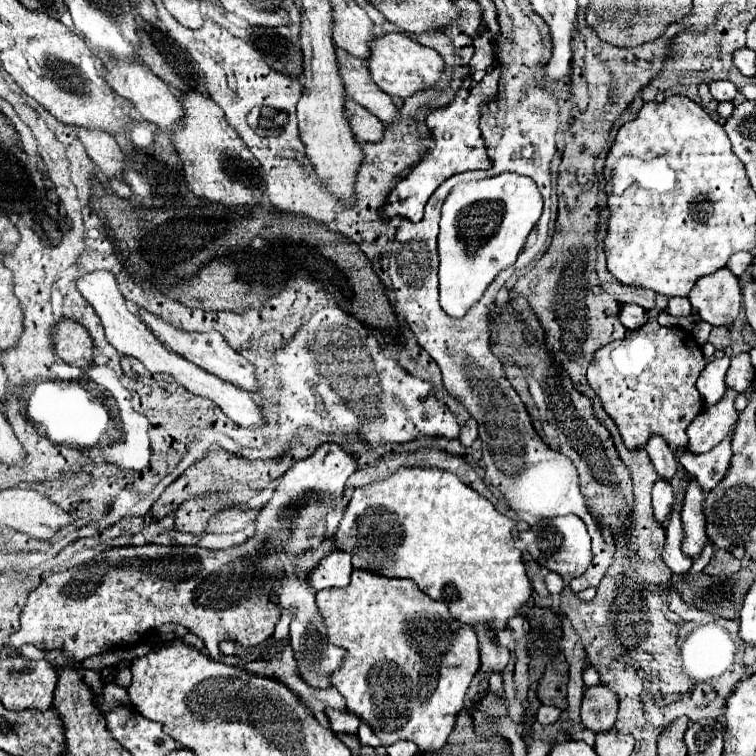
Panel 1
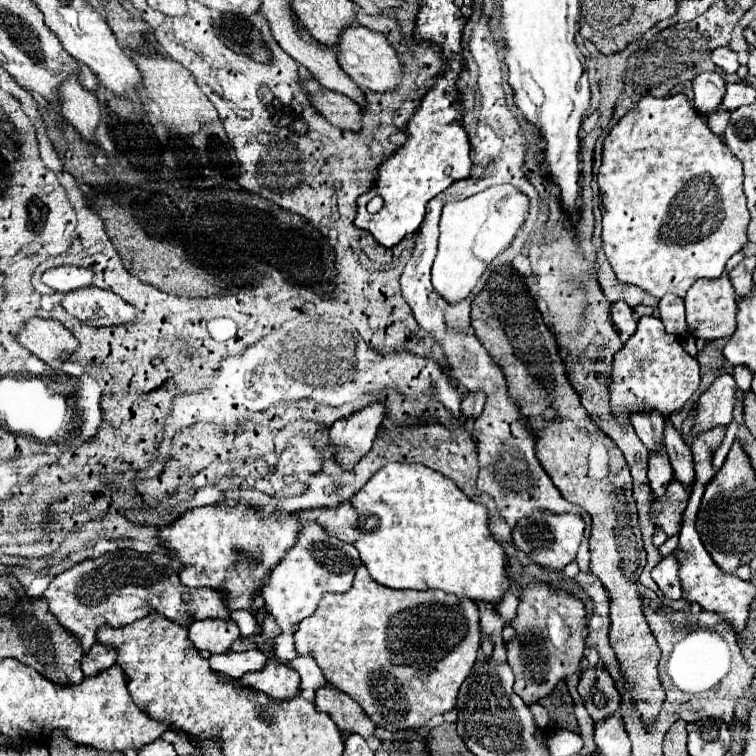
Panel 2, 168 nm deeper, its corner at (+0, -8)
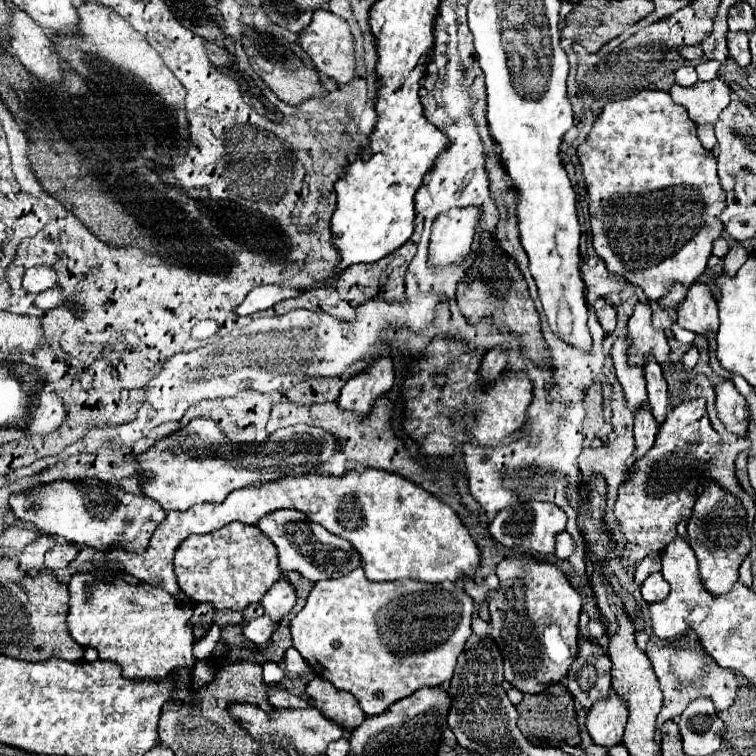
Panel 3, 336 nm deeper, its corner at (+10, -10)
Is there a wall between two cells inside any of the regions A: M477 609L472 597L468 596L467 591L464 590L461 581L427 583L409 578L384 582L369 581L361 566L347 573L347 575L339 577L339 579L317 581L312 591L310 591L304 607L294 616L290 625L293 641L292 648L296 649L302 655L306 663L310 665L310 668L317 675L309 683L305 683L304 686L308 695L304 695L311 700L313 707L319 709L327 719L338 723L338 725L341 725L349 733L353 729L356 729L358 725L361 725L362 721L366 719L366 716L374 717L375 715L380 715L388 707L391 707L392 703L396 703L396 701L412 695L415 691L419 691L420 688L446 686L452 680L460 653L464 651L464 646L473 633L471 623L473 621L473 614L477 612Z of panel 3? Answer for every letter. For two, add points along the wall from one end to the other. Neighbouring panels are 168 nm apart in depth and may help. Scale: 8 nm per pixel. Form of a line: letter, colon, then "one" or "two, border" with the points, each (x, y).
A: two, border (317, 676), (325, 678), (338, 688), (347, 690), (367, 715)

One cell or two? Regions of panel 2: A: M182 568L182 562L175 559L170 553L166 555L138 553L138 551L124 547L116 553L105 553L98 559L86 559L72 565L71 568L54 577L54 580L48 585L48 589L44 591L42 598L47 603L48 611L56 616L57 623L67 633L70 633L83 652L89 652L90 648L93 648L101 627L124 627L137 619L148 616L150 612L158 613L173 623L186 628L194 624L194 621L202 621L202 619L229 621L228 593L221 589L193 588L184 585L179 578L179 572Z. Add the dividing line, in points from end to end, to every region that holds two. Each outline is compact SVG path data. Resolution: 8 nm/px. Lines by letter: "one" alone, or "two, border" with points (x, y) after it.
A: one

